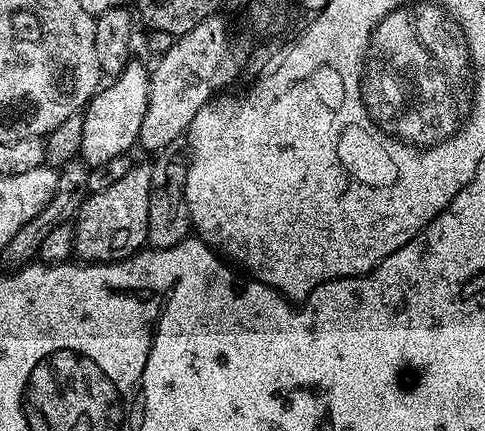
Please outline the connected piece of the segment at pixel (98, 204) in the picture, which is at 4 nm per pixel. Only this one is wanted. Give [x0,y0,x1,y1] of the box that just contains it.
[73,163,151,262]

